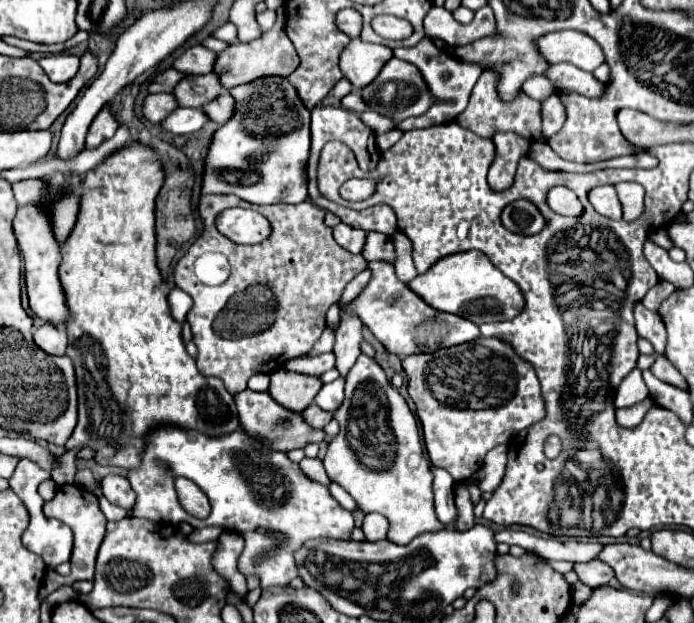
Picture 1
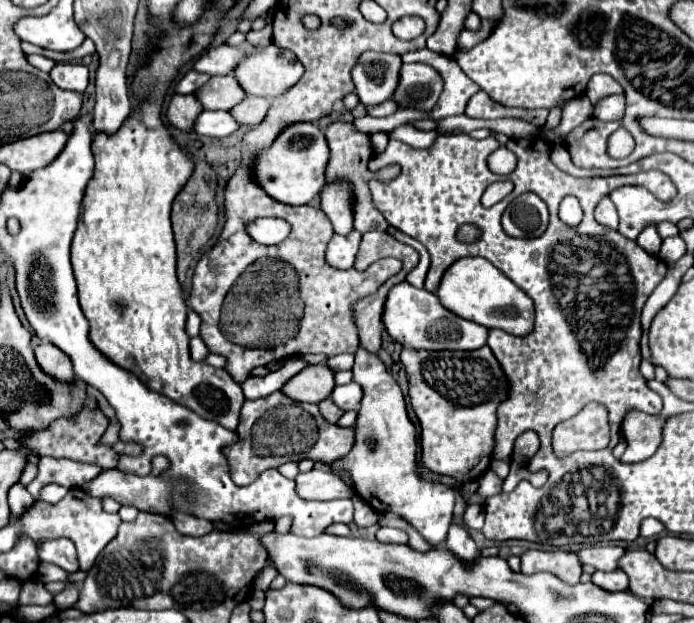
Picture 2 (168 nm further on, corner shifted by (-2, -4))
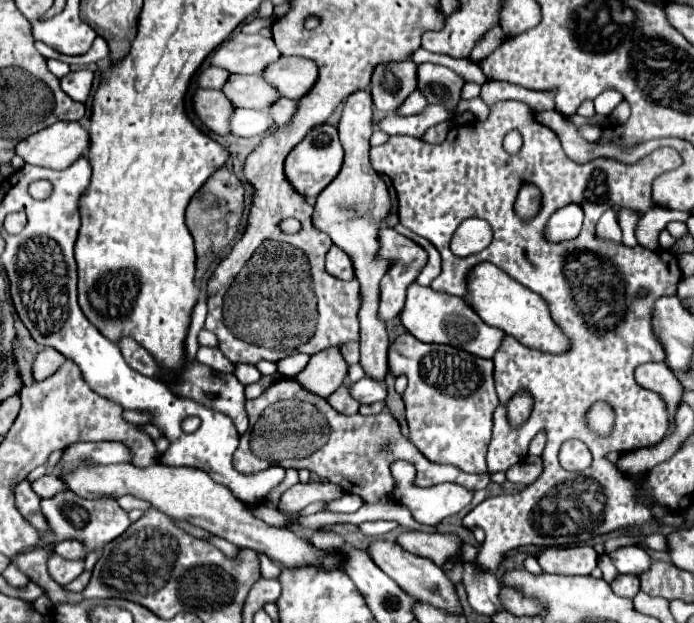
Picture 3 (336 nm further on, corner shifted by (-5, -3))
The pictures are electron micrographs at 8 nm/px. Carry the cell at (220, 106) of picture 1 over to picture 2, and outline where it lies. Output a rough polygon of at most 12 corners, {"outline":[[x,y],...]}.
{"outline":[[247,96],[233,116],[255,126],[265,118],[271,100]]}

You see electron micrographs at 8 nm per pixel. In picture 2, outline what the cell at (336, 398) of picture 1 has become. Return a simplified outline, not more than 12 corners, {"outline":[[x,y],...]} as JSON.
{"outline":[[357,382],[335,386],[333,402],[343,410],[361,404]]}

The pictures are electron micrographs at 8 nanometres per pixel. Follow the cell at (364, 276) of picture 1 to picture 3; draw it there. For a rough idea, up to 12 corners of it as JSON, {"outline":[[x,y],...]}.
{"outline":[[390,227],[378,231],[379,257],[396,259],[380,281],[378,317],[404,307],[428,255]]}

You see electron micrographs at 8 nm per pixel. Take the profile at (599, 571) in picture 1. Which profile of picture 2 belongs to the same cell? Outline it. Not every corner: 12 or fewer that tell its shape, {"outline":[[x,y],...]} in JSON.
{"outline":[[623,570],[595,572],[593,582],[607,592],[625,592]]}

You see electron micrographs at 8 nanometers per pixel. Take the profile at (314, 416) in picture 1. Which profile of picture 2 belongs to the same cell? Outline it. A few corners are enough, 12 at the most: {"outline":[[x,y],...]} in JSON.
{"outline":[[331,398],[319,404],[327,422],[337,422],[345,414]]}

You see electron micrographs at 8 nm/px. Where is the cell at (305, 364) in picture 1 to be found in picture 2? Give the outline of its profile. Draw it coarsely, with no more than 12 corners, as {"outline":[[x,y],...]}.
{"outline":[[337,354],[327,360],[331,370],[351,370],[353,354]]}

